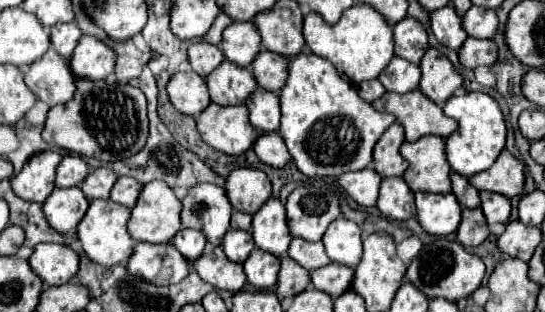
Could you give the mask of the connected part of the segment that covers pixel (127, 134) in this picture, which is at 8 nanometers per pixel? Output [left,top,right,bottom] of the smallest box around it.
[43,79,147,163]

